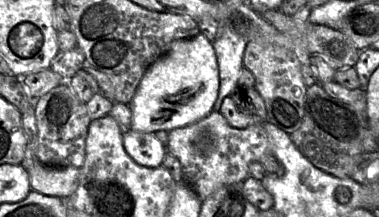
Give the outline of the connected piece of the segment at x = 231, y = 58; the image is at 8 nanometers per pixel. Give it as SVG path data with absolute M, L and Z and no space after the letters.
M220 25L220 32L214 40L213 46L219 72L219 90L213 111L218 112L223 100L238 85L238 79L244 67L243 54L247 42L228 27Z

